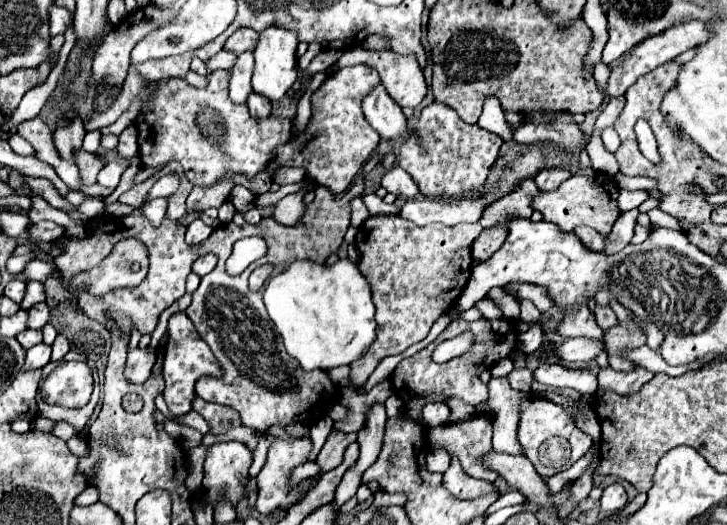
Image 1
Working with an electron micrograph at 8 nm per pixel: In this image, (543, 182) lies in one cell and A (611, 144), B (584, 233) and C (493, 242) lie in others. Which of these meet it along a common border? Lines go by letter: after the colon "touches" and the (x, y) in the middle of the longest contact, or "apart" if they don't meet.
A: apart
B: apart
C: apart

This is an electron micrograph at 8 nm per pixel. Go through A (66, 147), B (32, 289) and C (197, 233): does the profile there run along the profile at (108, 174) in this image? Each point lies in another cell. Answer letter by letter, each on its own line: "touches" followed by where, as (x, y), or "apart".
A: apart
B: apart
C: apart

